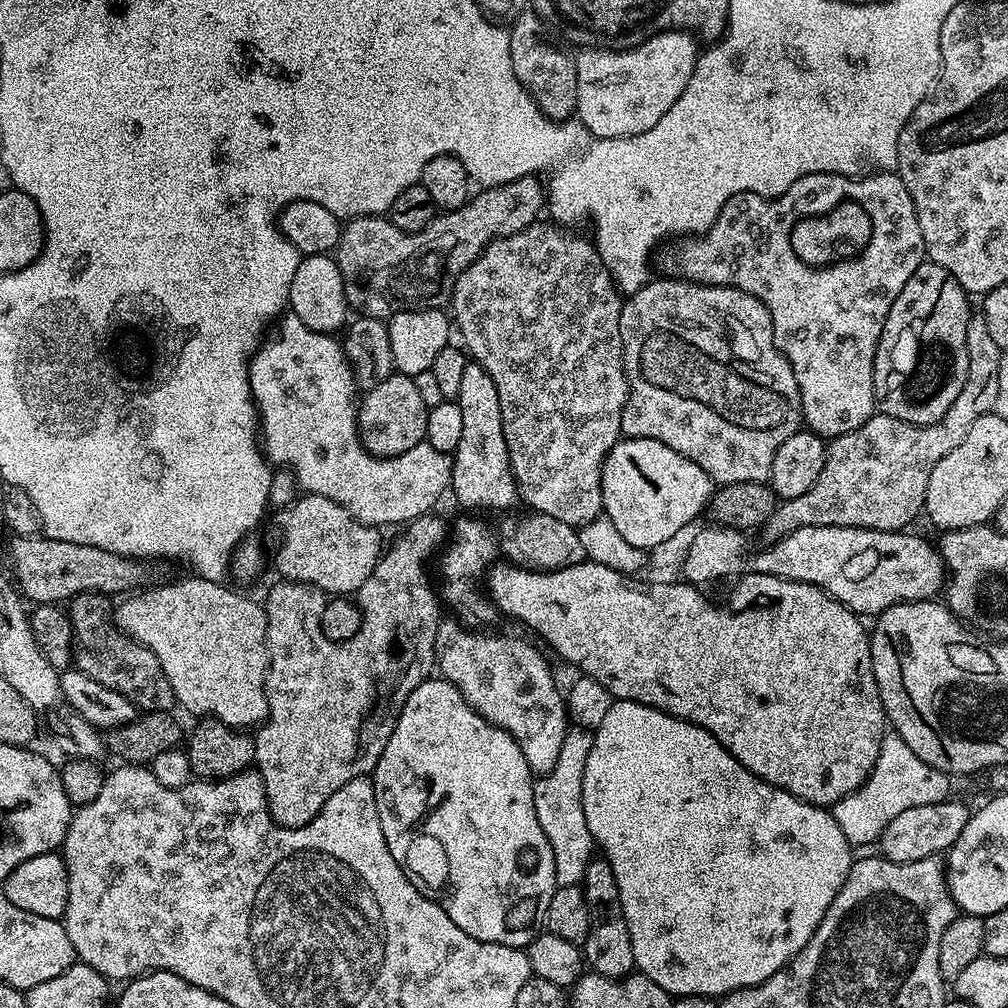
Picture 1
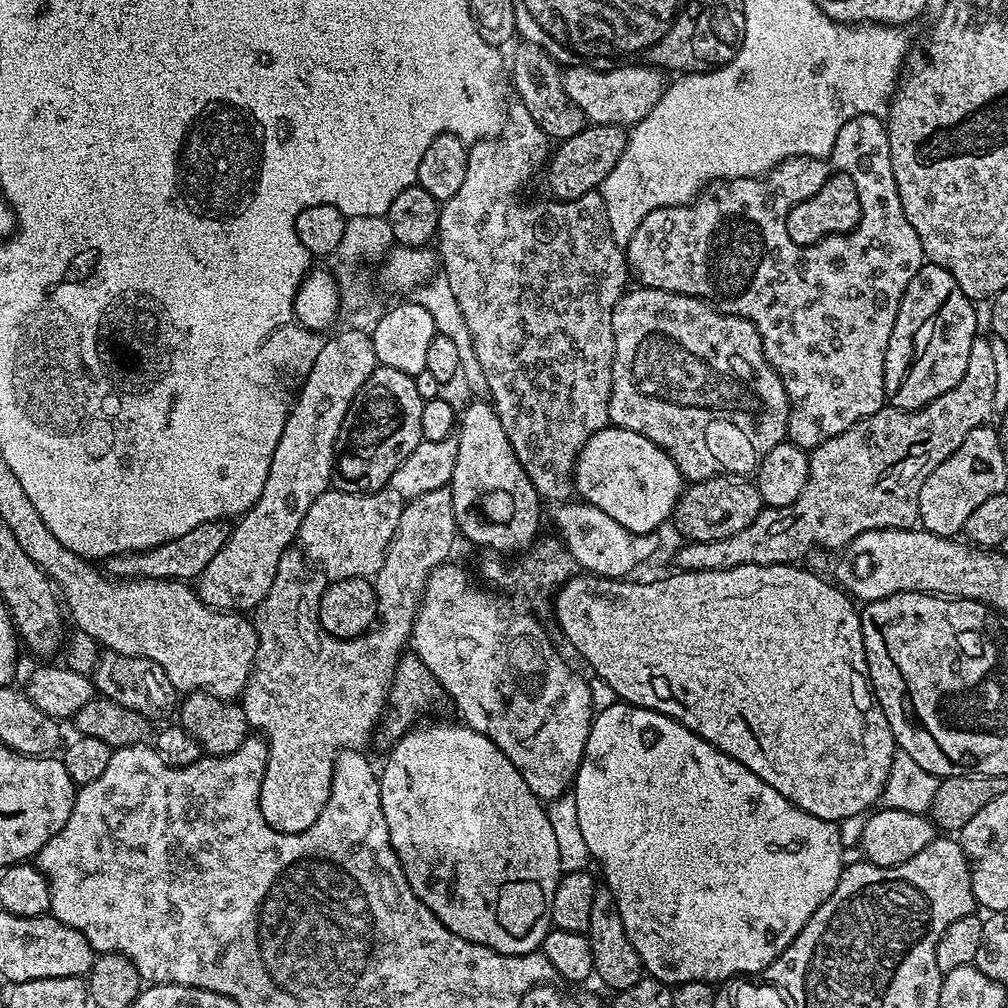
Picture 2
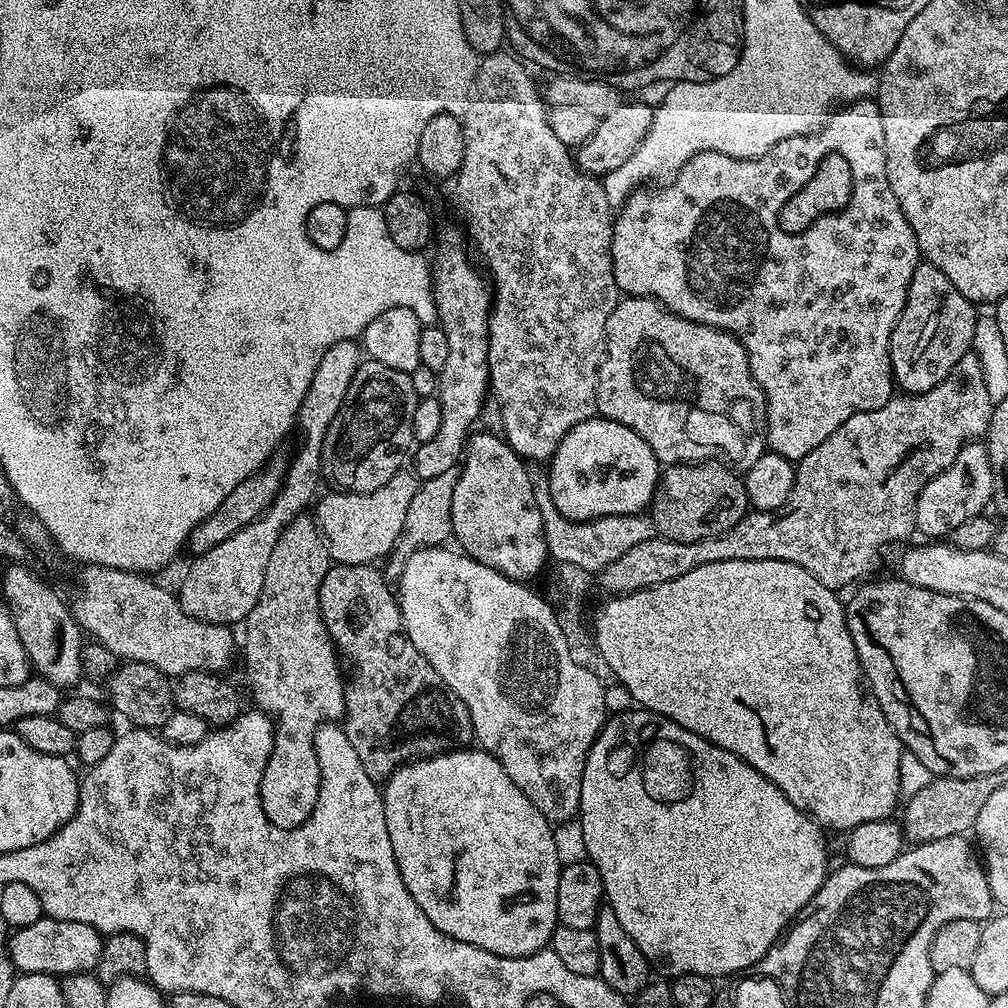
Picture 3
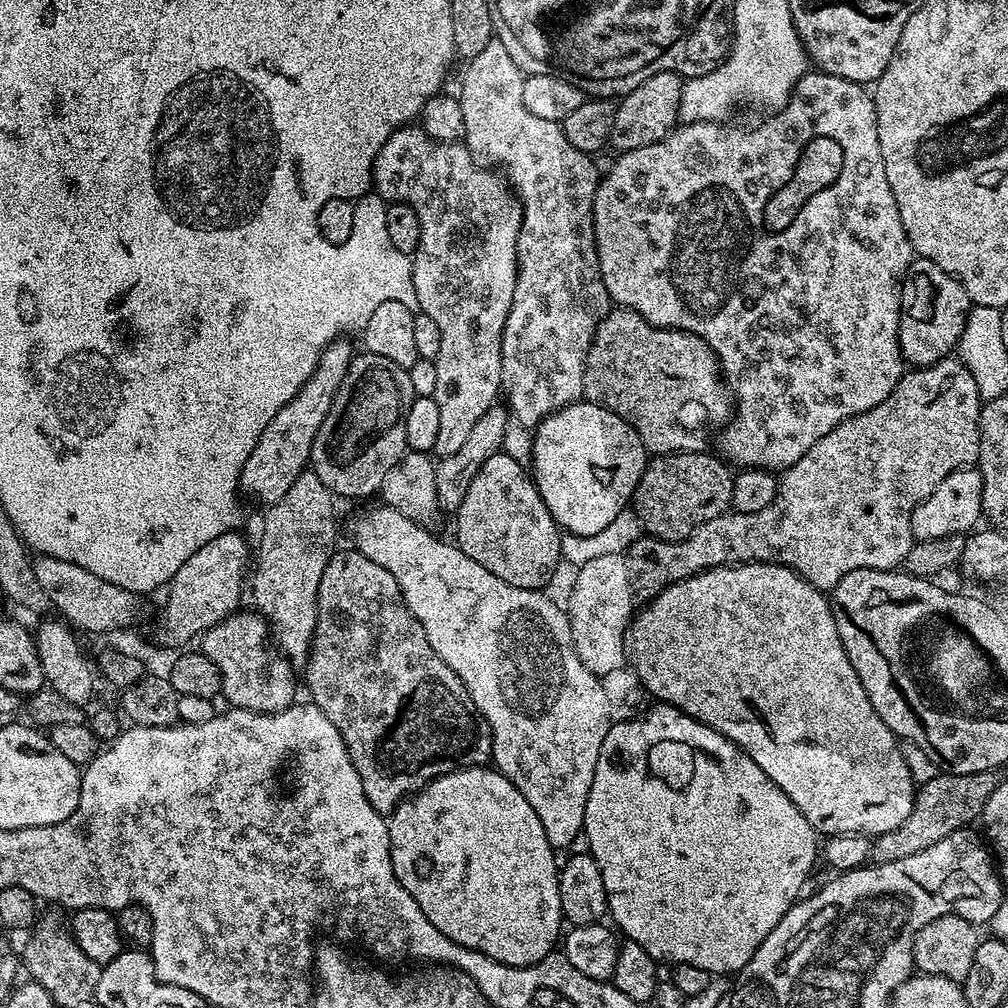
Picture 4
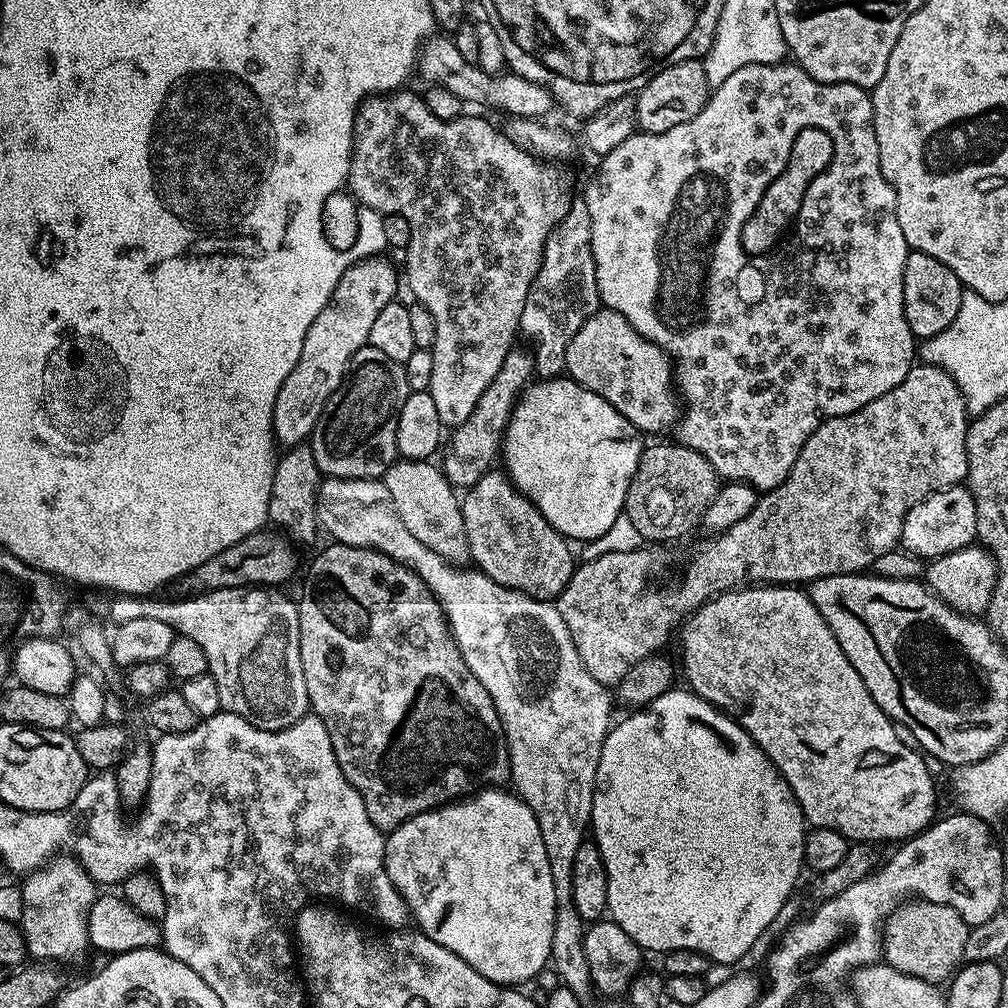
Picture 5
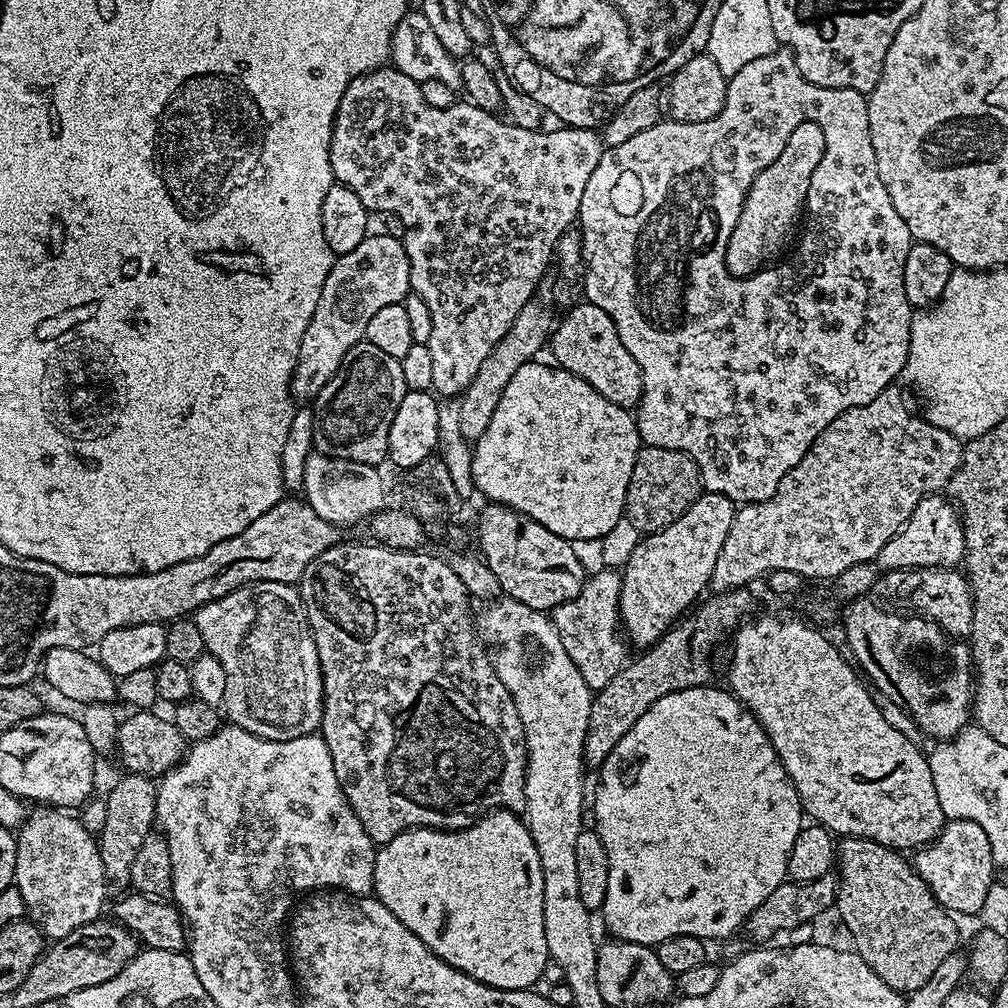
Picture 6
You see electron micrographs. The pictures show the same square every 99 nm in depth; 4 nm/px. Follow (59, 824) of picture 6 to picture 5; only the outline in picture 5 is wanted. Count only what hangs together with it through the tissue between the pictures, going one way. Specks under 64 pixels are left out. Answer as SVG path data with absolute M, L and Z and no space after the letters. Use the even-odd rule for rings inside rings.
M60 854L49 860L43 868L37 868L25 877L25 884L21 885L23 894L23 913L18 924L24 938L24 947L27 955L38 962L60 962L56 960L72 960L78 957L85 949L89 949L88 920L90 906L96 900L98 888L89 874L75 857Z

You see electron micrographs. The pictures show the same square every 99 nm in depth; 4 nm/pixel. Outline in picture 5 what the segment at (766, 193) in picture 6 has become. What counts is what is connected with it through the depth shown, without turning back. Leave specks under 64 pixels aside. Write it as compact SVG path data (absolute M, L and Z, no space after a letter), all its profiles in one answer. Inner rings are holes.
M807 128L802 130L802 134L798 134L798 138L794 138L788 165L782 170L782 174L778 174L778 178L774 178L774 182L770 182L754 214L750 214L746 226L742 228L742 246L749 256L763 256L773 251L785 239L786 233L793 227L796 216L800 213L806 190L810 190L810 182L814 182L818 174L827 170L833 154L834 142L830 134L826 134L826 130Z

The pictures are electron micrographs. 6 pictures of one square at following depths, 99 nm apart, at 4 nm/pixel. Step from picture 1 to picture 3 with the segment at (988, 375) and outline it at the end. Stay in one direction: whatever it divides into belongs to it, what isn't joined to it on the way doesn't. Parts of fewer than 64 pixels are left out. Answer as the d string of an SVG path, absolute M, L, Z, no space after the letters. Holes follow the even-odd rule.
M967 352L962 362L958 362L955 373L938 386L919 394L893 395L886 406L878 410L846 418L846 422L842 422L842 426L838 426L838 430L834 430L822 446L814 446L814 450L796 464L794 490L788 503L777 512L749 511L730 530L698 542L674 542L663 538L640 542L634 550L622 554L618 562L610 562L610 566L599 573L598 584L608 594L623 594L682 578L682 574L690 574L690 570L710 562L781 560L802 566L802 570L814 574L814 578L827 588L841 590L847 584L855 585L861 578L873 575L871 572L880 564L880 551L887 544L896 544L913 535L918 494L922 494L926 482L958 458L965 444L979 441L987 433L993 407L980 360L975 352Z

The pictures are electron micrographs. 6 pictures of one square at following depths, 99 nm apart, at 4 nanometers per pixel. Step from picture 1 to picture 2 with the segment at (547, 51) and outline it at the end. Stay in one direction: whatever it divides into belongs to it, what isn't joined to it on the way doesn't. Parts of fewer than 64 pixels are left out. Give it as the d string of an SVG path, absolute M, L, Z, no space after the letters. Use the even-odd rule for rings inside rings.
M531 42L519 45L521 48L510 56L510 72L512 68L512 84L516 87L519 103L534 118L534 122L544 131L549 141L559 142L566 138L574 138L586 126L582 110L570 102L570 98L564 93L561 65L540 49L535 48Z

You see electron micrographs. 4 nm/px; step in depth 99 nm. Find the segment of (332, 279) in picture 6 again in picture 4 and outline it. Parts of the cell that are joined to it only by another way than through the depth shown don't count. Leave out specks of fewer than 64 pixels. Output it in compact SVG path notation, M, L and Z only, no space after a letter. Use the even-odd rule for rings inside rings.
M337 338L326 345L323 354L320 355L318 366L304 385L270 418L270 426L262 430L262 438L254 446L250 458L246 458L246 466L240 471L238 485L241 493L249 492L256 500L261 500L264 506L277 504L303 473L312 459L312 447L314 438L318 438L318 430L334 402L334 394L338 394L338 386L346 378L346 370L350 366L354 349L347 344L347 339Z

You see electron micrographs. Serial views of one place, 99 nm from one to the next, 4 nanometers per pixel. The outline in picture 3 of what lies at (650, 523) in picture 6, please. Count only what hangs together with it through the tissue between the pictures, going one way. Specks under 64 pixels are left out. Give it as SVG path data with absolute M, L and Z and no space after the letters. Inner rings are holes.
M720 462L674 464L665 467L652 495L652 527L665 540L698 542L730 530L750 511L743 479Z

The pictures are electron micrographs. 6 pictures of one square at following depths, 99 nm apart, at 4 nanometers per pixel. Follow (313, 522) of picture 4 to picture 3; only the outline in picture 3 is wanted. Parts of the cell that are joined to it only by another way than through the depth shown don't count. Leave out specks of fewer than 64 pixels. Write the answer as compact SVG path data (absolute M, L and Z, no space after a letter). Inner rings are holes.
M304 518L293 520L284 529L274 546L274 554L270 554L270 563L266 565L266 582L262 582L262 594L242 624L244 672L248 675L248 688L256 703L253 705L274 718L274 743L266 762L266 770L262 774L260 805L270 823L279 828L301 828L310 818L318 802L320 789L320 767L314 755L316 729L321 724L339 721L344 715L346 676L340 673L341 661L332 639L325 633L324 620L319 611L315 607L308 608L308 592L304 589L304 535L307 532L308 524ZM304 648L316 652L316 656L304 660Z

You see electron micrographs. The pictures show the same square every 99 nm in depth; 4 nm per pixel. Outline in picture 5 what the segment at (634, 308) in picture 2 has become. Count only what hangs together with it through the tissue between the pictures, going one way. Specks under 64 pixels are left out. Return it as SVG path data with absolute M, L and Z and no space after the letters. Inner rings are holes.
M601 307L582 322L569 342L564 367L571 379L606 398L641 434L675 429L682 415L681 401L674 395L673 361L614 310Z

